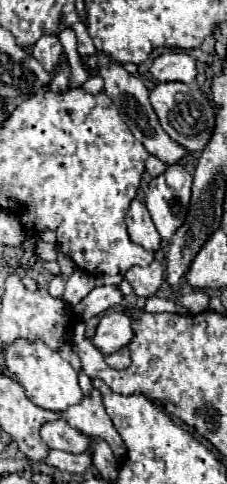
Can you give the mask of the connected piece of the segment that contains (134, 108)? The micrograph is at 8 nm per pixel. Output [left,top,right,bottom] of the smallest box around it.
[80,50,186,164]

